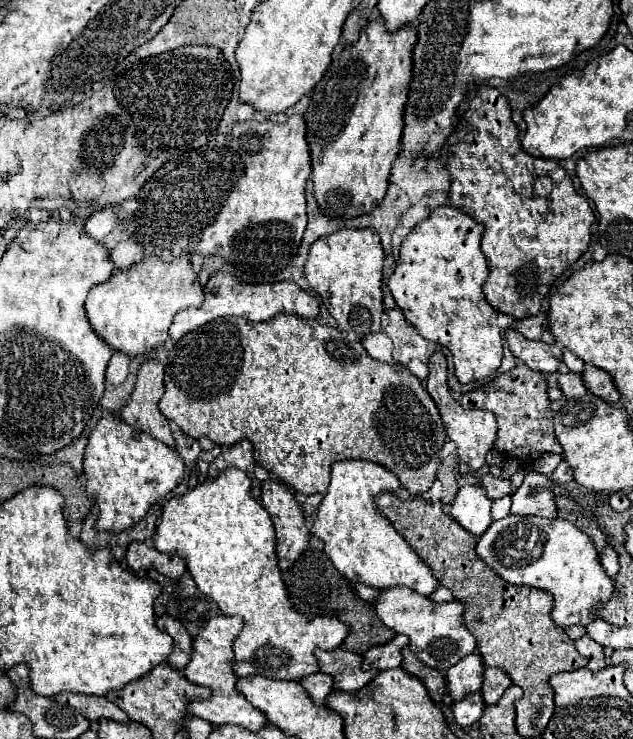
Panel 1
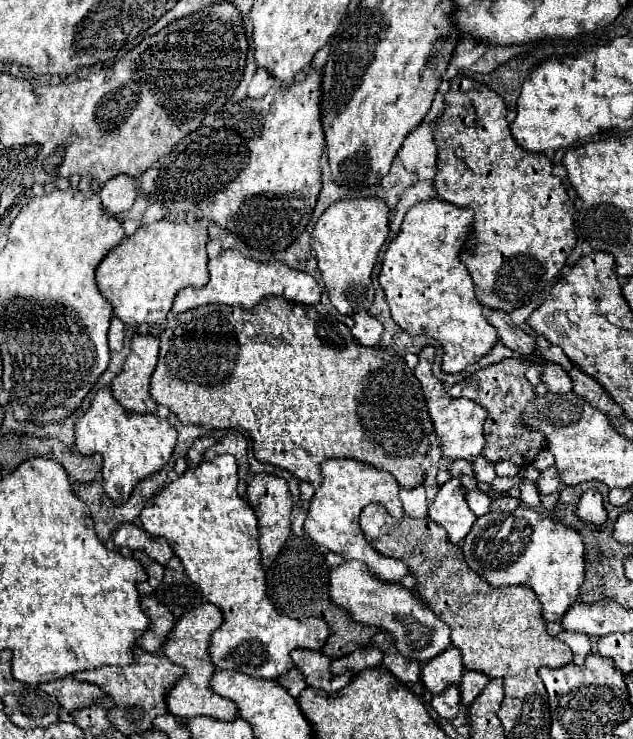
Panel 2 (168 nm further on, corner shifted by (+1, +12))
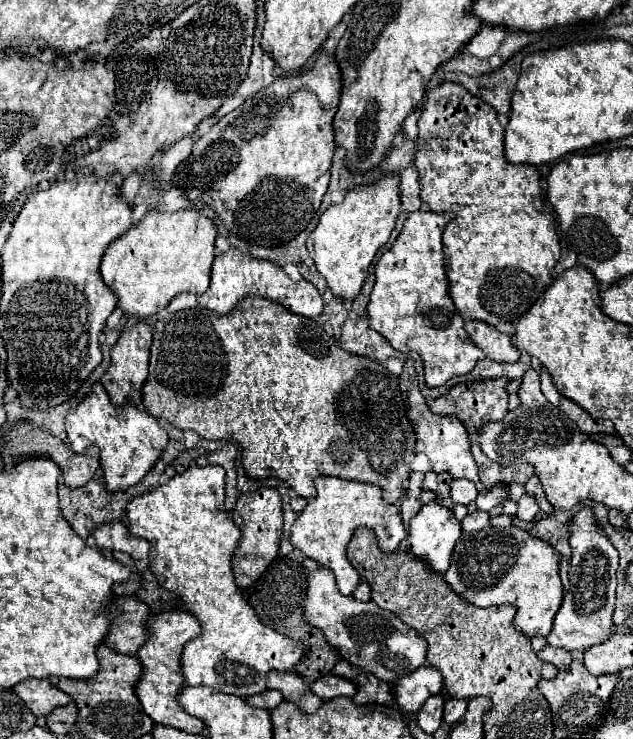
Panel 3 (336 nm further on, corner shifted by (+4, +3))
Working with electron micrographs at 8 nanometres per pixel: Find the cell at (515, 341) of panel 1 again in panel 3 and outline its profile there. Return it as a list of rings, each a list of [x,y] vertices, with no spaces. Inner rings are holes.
[[[467,321],[465,331],[483,349],[485,357],[505,363],[515,363],[519,359],[519,349],[513,345],[511,335],[501,333],[499,329],[485,325],[483,321]]]

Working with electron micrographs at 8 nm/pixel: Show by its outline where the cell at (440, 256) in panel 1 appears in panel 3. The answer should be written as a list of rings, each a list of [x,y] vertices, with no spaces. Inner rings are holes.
[[[423,209],[409,213],[401,235],[375,265],[377,281],[367,305],[369,325],[381,333],[393,349],[401,353],[417,351],[423,357],[425,383],[429,387],[441,387],[451,377],[469,373],[475,363],[485,357],[481,347],[473,345],[473,339],[465,333],[463,319],[449,297],[441,235],[451,219],[451,213]]]

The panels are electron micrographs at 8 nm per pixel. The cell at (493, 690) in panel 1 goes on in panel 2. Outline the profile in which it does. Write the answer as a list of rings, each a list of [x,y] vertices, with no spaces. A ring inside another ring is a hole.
[[[466,670],[458,688],[460,688],[460,700],[464,706],[470,706],[474,702],[474,698],[482,692],[482,688],[488,684],[488,676],[480,674],[480,672],[472,672],[472,670]]]

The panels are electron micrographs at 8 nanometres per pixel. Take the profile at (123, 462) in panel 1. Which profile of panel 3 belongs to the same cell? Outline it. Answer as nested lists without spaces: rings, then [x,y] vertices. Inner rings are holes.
[[[95,383],[91,395],[83,399],[77,405],[77,409],[67,413],[65,427],[69,443],[75,453],[83,453],[89,445],[99,447],[105,487],[109,491],[129,489],[135,483],[139,483],[159,461],[165,445],[169,443],[167,431],[157,423],[155,417],[133,405],[115,409],[101,383]]]

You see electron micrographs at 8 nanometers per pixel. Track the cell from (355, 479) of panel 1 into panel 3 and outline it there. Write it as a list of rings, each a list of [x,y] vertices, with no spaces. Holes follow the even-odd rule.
[[[325,475],[325,477],[317,477],[315,489],[317,495],[309,499],[307,507],[291,527],[291,543],[295,549],[315,559],[321,567],[331,569],[337,577],[339,591],[343,595],[351,595],[359,585],[359,573],[347,559],[347,543],[351,541],[353,531],[365,525],[377,533],[383,551],[395,551],[399,543],[407,537],[407,529],[401,521],[399,509],[383,499],[381,487],[377,489],[377,485]]]

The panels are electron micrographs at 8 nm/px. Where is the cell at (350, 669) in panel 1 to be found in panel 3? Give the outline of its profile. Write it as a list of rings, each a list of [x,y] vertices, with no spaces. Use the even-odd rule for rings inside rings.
[[[273,671],[269,673],[269,689],[277,689],[285,695],[285,701],[293,701],[305,713],[313,713],[319,709],[323,699],[313,695],[305,677],[295,671]]]

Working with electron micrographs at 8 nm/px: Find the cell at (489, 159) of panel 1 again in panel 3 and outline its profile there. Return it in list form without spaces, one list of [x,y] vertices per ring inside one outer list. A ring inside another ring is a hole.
[[[441,83],[427,91],[427,103],[417,127],[419,151],[415,153],[415,167],[423,185],[421,201],[427,203],[431,211],[449,211],[455,215],[445,227],[443,251],[449,295],[459,315],[467,319],[469,313],[471,319],[493,325],[517,321],[547,291],[553,281],[553,267],[561,257],[555,215],[547,205],[539,173],[531,165],[513,165],[507,161],[503,153],[503,127],[497,121],[497,111],[457,83]]]

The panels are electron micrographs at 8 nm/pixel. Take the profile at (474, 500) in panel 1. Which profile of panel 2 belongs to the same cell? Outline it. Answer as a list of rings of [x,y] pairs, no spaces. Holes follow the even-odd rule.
[[[450,478],[444,486],[440,486],[436,500],[428,508],[428,518],[448,532],[448,540],[452,544],[462,544],[476,520],[476,514],[468,508],[464,496],[466,490],[460,480]]]

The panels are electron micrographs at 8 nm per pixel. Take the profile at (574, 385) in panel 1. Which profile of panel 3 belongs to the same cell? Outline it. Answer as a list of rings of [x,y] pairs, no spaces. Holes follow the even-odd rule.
[[[529,369],[525,375],[523,375],[523,383],[519,387],[519,399],[521,399],[521,405],[529,405],[529,407],[541,407],[547,403],[541,387],[539,387],[539,373],[535,369]]]

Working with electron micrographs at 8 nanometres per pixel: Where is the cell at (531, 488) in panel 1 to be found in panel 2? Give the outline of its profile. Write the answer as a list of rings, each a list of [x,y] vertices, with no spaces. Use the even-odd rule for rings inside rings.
[[[508,496],[508,498],[494,498],[490,504],[490,512],[512,512],[514,508],[518,508],[522,504],[520,498]]]

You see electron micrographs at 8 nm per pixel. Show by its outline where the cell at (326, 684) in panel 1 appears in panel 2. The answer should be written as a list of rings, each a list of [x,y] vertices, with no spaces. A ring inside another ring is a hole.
[[[292,668],[292,672],[286,672],[284,676],[280,676],[278,678],[278,682],[288,690],[288,694],[290,696],[298,696],[304,688],[306,688],[306,682],[304,682],[304,676],[296,670],[296,668]]]

